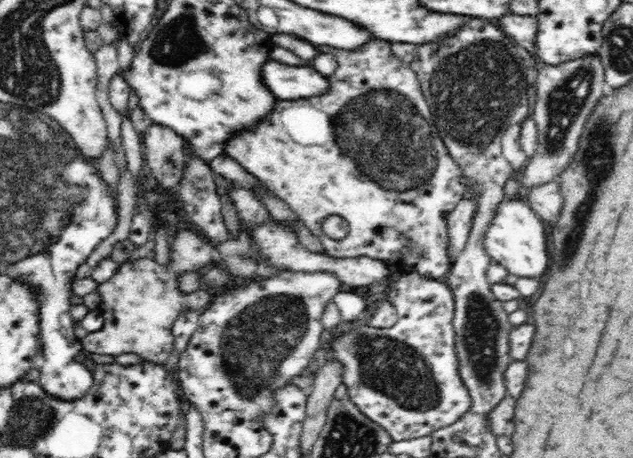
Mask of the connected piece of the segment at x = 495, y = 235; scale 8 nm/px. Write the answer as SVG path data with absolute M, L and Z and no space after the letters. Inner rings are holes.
M525 197L502 200L483 238L486 254L517 277L539 279L549 265L548 235L542 219L530 209Z

